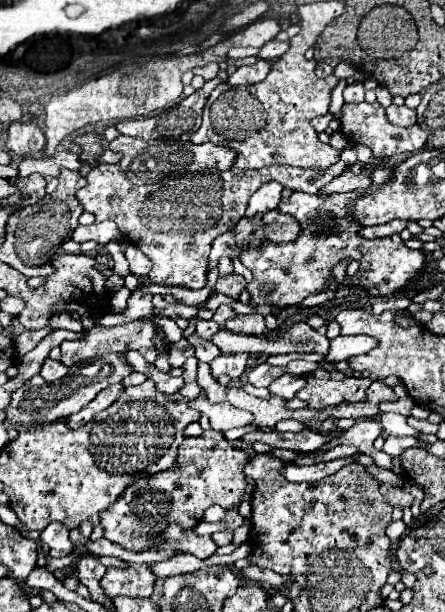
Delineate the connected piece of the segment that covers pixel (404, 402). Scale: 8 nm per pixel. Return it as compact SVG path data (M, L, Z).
M410 397L399 398L394 402L387 402L385 405L380 406L382 413L395 412L401 413L404 416L410 416L411 410L414 407L415 402Z

